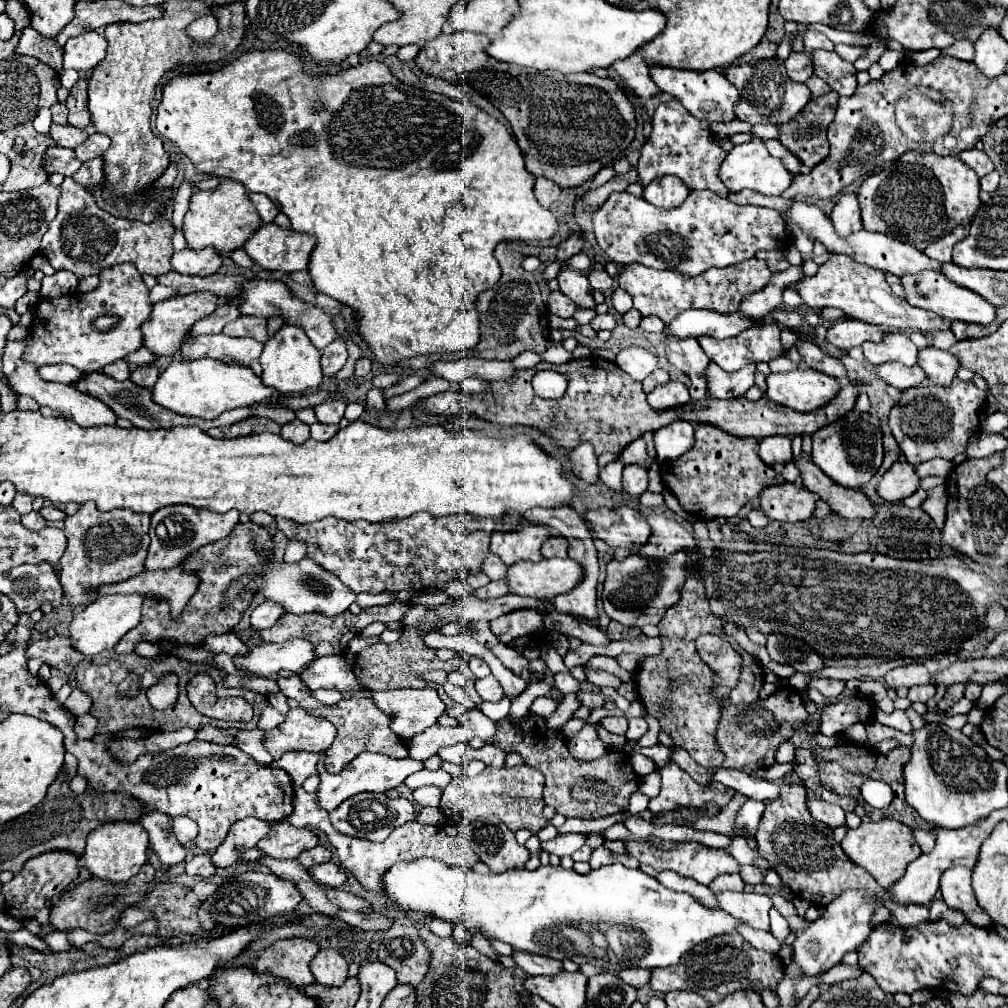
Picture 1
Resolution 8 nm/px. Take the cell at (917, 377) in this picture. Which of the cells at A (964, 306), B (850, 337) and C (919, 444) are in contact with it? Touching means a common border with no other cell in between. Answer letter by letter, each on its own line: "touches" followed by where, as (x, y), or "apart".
A: apart
B: apart
C: touches (915, 385)

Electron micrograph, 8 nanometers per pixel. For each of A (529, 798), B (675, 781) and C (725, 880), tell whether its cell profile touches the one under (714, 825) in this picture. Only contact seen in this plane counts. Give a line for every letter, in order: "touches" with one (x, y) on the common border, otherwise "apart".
A: apart
B: touches (730, 801)
C: apart

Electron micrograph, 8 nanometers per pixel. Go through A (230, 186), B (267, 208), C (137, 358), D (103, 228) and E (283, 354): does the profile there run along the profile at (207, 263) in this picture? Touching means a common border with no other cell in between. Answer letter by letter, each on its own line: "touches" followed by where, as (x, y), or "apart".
A: touches (205, 247)
B: apart
C: apart
D: touches (170, 260)
E: apart

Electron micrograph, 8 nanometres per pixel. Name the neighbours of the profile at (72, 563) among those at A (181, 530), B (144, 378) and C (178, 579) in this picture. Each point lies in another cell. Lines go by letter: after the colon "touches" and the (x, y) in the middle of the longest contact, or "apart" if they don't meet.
A: touches (149, 543)
B: apart
C: touches (136, 575)

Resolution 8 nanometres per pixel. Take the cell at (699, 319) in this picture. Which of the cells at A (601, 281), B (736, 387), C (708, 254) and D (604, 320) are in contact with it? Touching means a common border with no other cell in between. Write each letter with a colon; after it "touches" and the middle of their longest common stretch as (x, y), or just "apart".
A: apart
B: apart
C: apart
D: apart

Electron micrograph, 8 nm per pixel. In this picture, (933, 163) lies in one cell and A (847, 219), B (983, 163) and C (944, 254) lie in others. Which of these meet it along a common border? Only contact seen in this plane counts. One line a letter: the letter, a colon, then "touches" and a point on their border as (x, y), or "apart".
A: touches (859, 209)
B: touches (968, 166)
C: touches (945, 234)

